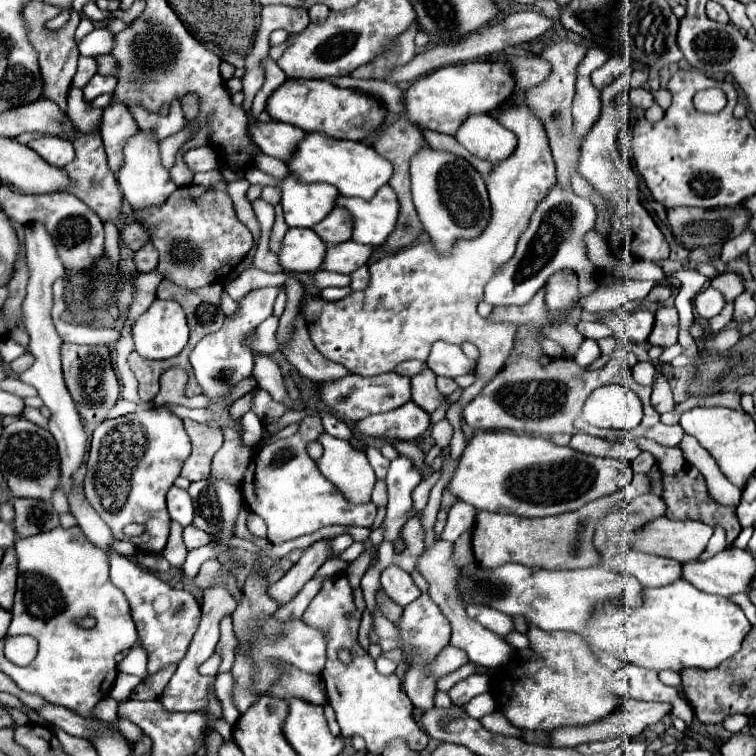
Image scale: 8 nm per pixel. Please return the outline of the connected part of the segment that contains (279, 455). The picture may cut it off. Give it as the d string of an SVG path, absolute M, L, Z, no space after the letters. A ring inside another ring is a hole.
M310 414L300 422L300 428L294 436L286 440L274 440L264 450L260 450L252 462L250 472L254 478L250 480L246 476L244 480L244 496L248 502L248 482L254 484L254 494L258 502L248 502L250 510L264 518L268 524L268 540L272 544L282 544L288 540L294 540L304 534L312 534L322 526L330 524L342 524L342 526L372 526L376 518L376 506L372 502L364 504L352 504L328 482L320 470L316 468L316 462L306 456L306 444L312 440L318 440L322 428L322 420L318 414Z

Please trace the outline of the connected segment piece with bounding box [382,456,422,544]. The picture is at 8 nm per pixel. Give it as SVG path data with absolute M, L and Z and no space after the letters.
M398 456L392 460L386 482L388 482L388 512L382 522L384 540L390 544L398 544L402 540L402 526L408 522L408 514L412 510L412 490L420 484L420 472L412 464L412 460Z

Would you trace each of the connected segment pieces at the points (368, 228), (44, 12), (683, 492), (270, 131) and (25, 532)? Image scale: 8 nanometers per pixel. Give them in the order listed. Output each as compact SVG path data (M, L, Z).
M388 184L382 186L372 200L340 196L336 204L350 210L354 216L352 240L372 246L382 246L392 234L400 208L398 198Z
M32 2L24 10L24 18L26 18L26 24L30 28L28 38L30 38L32 46L38 50L38 56L40 56L38 62L40 62L40 72L42 72L42 78L44 78L44 96L48 100L56 102L60 106L60 110L66 112L66 96L68 96L68 88L72 84L72 76L76 74L76 62L78 62L78 46L76 46L76 40L74 40L74 30L80 22L80 14L76 10L72 10L66 26L60 28L58 32L50 32L50 30L46 30L44 24L54 14L58 14L56 6L48 6L48 4L42 4L42 2Z
M684 466L678 472L678 476L664 474L664 494L662 494L662 498L664 498L666 506L668 506L668 512L666 512L668 518L672 518L672 520L700 520L700 522L710 524L710 526L722 524L724 530L726 530L728 544L732 544L736 540L736 536L740 534L740 530L742 530L742 526L740 526L740 522L736 518L736 508L722 506L716 500L712 500L710 494L708 494L704 476L694 466Z
M274 120L268 124L258 122L250 126L250 134L252 134L254 144L262 148L264 154L274 156L282 162L288 162L288 158L292 158L296 146L306 138L308 132L300 130L298 126Z
M12 498L14 504L14 530L20 538L34 536L60 526L58 514L50 502L40 502L36 498Z

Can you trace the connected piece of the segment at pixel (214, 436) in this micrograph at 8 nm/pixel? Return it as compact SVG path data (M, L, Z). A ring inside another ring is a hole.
M184 420L184 428L192 440L192 454L182 468L182 476L190 482L210 476L212 456L220 450L224 438L220 430L212 430L194 420Z

